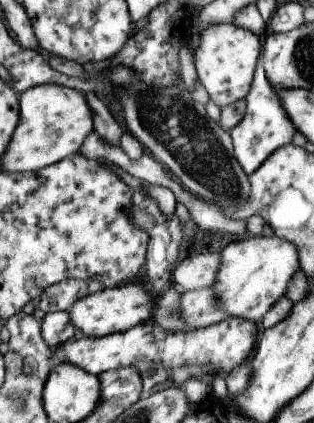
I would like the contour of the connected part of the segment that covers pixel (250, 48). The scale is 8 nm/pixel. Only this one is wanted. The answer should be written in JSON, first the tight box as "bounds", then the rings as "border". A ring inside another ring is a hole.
{"bounds":[194,22,263,109],"border":[[[234,22],[214,25],[201,32],[201,43],[194,51],[198,80],[207,91],[209,99],[219,109],[235,105],[247,97],[262,54],[263,38],[246,29],[238,28]]]}

